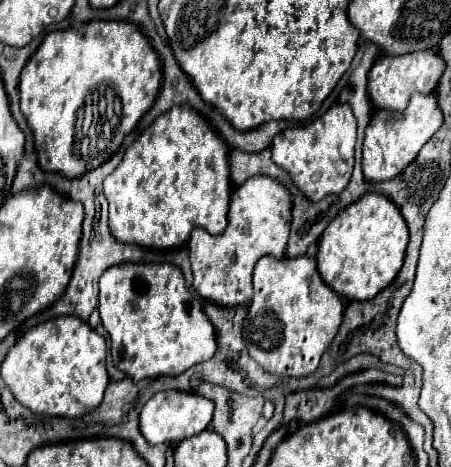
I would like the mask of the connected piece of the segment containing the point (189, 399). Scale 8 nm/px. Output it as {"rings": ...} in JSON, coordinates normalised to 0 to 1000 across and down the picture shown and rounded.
{"rings":[[[357,837],[344,842],[339,854],[330,854],[313,884],[308,884],[308,923],[330,944],[330,953],[353,949],[384,949],[428,936],[446,923],[455,923],[472,893],[472,859],[441,850],[437,842],[406,842],[406,837]]]}

